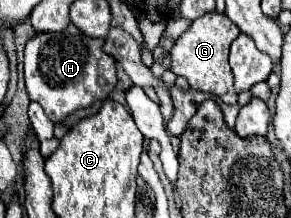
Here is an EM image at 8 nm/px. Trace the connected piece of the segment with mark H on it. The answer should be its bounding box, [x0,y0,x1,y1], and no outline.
[25,25,117,123]

